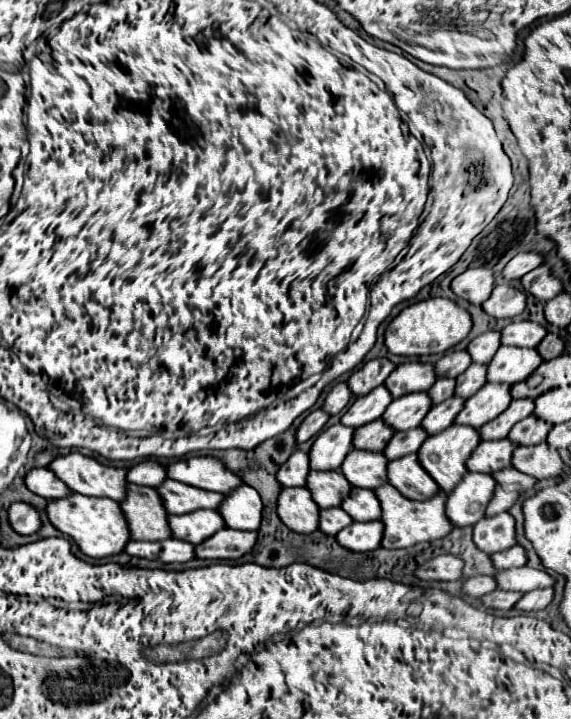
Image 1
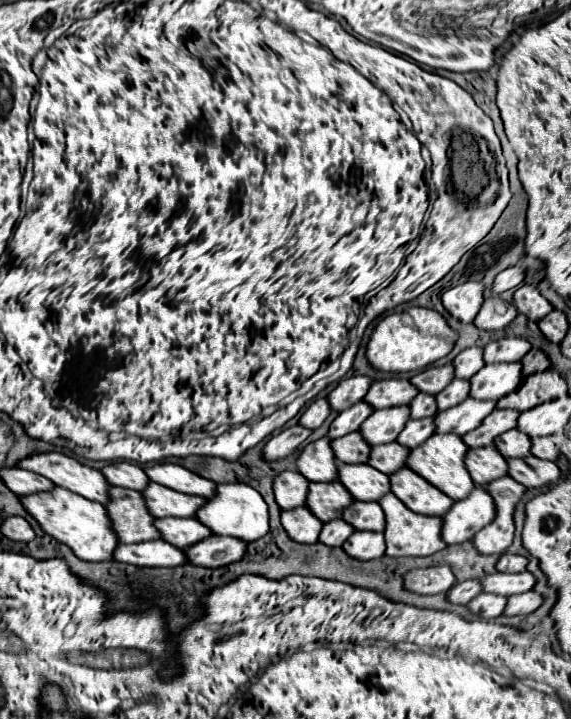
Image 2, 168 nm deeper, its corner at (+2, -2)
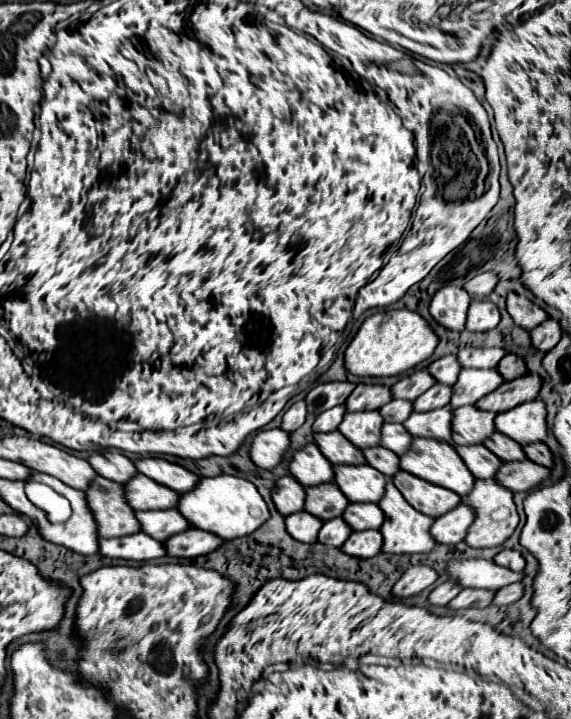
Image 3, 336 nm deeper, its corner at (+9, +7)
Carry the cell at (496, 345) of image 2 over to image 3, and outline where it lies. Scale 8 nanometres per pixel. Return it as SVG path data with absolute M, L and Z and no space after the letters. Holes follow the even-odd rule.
M466 347L456 353L456 359L466 369L494 369L498 361L506 355L504 349L474 349Z

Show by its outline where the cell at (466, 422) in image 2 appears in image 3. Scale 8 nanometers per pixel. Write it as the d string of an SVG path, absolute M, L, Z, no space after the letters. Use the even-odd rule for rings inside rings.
M446 405L442 409L434 409L428 413L412 413L404 427L408 427L408 433L412 437L428 437L428 439L440 439L450 441L452 437L452 407Z

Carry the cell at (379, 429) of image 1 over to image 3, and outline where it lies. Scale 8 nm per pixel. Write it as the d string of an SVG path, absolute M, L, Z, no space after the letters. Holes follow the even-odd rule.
M338 431L316 433L314 443L332 465L364 465L366 459L358 447L346 441Z

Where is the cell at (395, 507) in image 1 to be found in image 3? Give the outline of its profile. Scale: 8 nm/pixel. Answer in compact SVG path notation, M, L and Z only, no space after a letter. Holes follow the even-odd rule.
M392 479L386 485L386 495L384 495L384 499L380 499L378 507L384 513L384 525L380 527L380 533L384 537L384 545L382 545L384 553L406 553L406 555L414 555L414 553L430 553L434 549L436 541L430 535L430 525L432 525L434 519L418 513L402 497L402 493L396 489L396 485L392 483Z

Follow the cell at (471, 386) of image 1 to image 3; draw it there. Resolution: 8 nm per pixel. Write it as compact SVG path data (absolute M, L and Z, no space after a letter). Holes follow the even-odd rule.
M432 385L426 393L422 393L412 405L414 405L414 411L418 413L426 413L426 411L432 411L432 409L440 409L444 405L450 403L450 395L452 395L452 389L448 385Z

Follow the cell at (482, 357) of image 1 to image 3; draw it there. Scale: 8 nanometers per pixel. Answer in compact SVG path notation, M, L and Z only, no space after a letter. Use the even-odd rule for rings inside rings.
M446 355L446 357L430 363L428 373L436 379L436 383L454 385L458 379L458 373L460 373L460 363L456 361L454 355Z

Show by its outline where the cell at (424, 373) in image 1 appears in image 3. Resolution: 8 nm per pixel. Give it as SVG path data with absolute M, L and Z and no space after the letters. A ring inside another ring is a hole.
M356 385L348 395L344 407L346 411L374 411L390 401L390 389L382 385Z

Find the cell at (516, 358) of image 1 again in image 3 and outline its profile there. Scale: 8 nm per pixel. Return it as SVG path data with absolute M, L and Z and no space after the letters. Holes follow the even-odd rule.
M462 369L458 381L452 387L450 405L454 409L462 405L474 405L478 399L492 393L502 383L504 379L496 369Z

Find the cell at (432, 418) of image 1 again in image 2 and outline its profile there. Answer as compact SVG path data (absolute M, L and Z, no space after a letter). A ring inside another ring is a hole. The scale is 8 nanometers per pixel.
M435 416L421 418L421 420L409 420L399 434L397 442L401 442L407 448L415 448L421 442L425 442L431 434L435 434Z

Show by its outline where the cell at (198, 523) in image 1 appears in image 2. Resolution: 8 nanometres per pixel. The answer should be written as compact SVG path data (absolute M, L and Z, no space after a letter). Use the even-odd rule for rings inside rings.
M191 516L191 518L159 518L159 520L155 520L155 526L161 532L163 540L171 542L173 546L179 546L181 550L185 550L213 534L195 516Z

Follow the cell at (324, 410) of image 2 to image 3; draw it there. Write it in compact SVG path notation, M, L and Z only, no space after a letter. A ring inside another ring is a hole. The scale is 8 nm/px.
M296 401L296 403L292 403L292 407L288 407L284 411L280 429L284 429L286 433L292 433L304 423L304 419L306 419L306 403L304 401Z

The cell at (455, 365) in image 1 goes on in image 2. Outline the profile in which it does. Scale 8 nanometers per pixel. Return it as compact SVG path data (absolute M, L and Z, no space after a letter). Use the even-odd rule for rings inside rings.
M447 362L447 364L443 364L443 366L431 366L431 368L423 370L423 372L419 372L417 376L411 378L411 382L413 382L421 392L439 394L453 378L455 378L453 364Z

